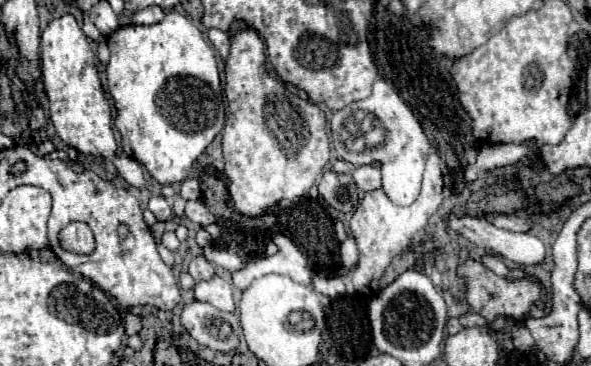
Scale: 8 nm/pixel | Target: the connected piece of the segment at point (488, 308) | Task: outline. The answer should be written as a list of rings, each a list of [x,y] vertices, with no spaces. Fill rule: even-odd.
[[[465,260],[459,266],[459,276],[463,276],[467,280],[467,300],[473,306],[475,312],[483,314],[487,320],[493,320],[497,316],[509,316],[513,320],[521,320],[531,304],[535,304],[539,300],[541,288],[535,280],[513,280],[509,282],[507,278],[499,278],[497,274],[493,274],[489,268],[485,268],[483,264],[475,262],[475,260]]]

